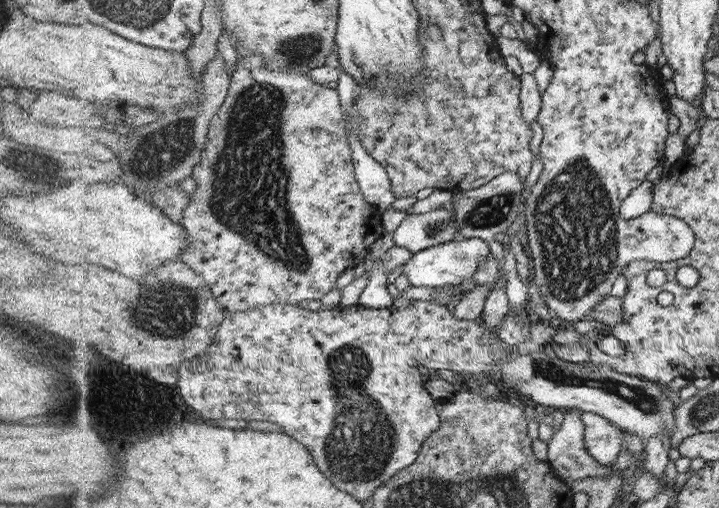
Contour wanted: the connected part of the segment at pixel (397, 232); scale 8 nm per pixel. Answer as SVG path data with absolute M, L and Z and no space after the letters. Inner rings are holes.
M446 205L427 213L407 214L392 232L394 246L401 246L414 254L459 239L459 226L453 221L453 214L454 211Z

